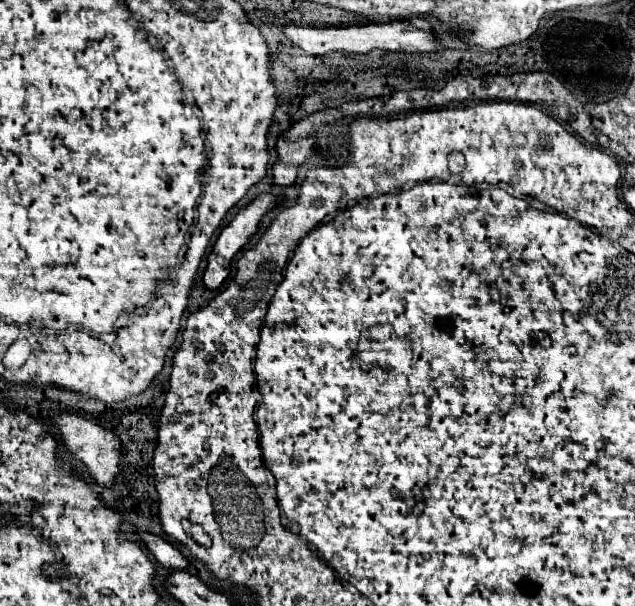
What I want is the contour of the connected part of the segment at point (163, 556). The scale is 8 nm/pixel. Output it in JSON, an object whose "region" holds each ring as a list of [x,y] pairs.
{"region":[[[139,532],[139,536],[145,540],[149,552],[155,556],[155,560],[165,566],[165,568],[175,568],[175,570],[183,570],[187,568],[189,560],[183,556],[183,552],[179,548],[175,548],[171,542],[167,542],[161,536],[155,534],[147,534],[147,532]]]}

